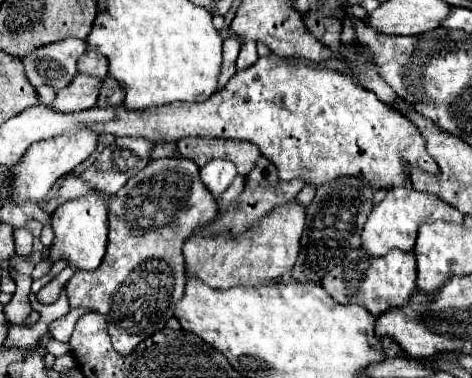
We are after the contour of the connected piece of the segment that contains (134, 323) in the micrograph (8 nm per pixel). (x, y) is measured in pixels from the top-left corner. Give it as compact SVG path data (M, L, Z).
M167 157L149 163L143 171L131 177L117 195L111 197L109 209L109 243L101 265L93 271L77 271L67 283L67 295L71 309L89 307L95 313L105 315L109 323L109 335L113 347L121 355L129 355L143 339L163 329L167 319L173 317L175 303L183 295L185 287L185 259L183 243L193 231L217 217L219 205L211 191L199 179L197 165L185 157Z

